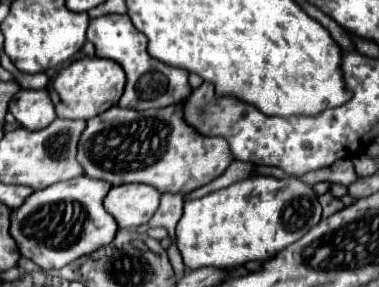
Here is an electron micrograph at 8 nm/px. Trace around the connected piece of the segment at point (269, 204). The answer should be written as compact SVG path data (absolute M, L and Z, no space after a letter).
M249 177L233 183L225 189L213 191L201 199L185 203L185 213L177 223L177 249L183 257L183 265L189 271L199 267L231 269L249 261L265 261L277 255L283 247L301 239L321 219L321 205L313 189L299 179L275 179L275 177Z

